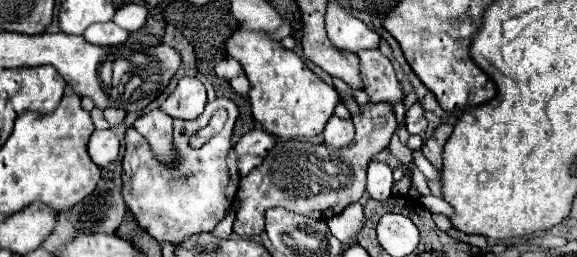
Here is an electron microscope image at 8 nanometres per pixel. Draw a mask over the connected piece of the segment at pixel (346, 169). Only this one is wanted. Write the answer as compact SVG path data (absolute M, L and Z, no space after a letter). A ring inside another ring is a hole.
M366 104L360 116L352 116L352 122L356 136L348 148L322 152L322 144L278 140L266 160L240 180L240 208L236 212L234 232L240 236L258 236L265 230L266 210L276 206L322 220L326 210L328 216L336 216L342 214L346 206L360 200L366 190L366 168L372 156L388 146L398 122L390 104Z

